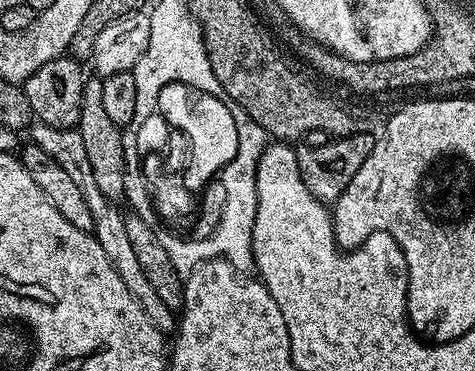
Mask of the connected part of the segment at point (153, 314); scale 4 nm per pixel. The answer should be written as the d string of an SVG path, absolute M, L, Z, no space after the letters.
M39 122L31 125L31 132L31 143L42 146L42 150L46 150L46 154L50 154L50 158L54 158L58 162L58 166L62 166L62 170L66 170L66 175L78 185L82 198L86 198L86 206L90 206L90 218L94 218L91 233L102 246L102 250L106 250L106 258L110 258L110 262L114 266L114 270L118 270L122 282L126 282L126 290L130 290L130 294L134 294L141 310L152 319L154 326L159 328L161 333L175 333L178 327L177 317L174 315L173 309L168 308L166 302L162 302L162 298L158 298L158 290L154 290L154 286L150 286L145 272L142 271L142 266L132 249L130 238L126 235L125 213L119 212L116 209L117 205L108 200L106 194L102 194L102 190L98 190L94 169L90 167L90 157L86 155L86 146L82 142L82 134L76 128L55 128Z

